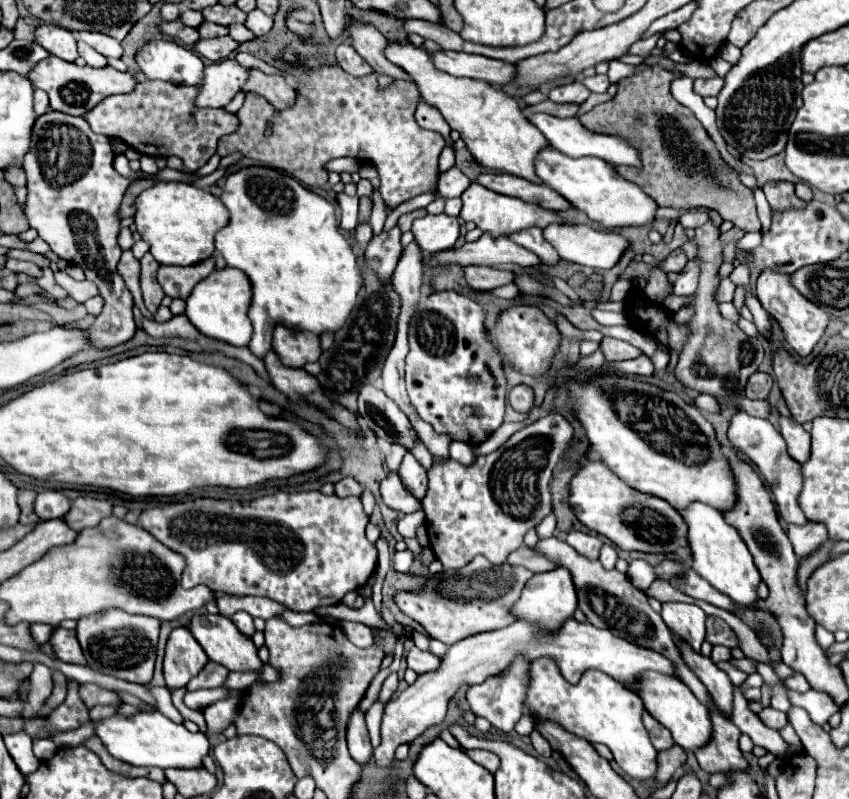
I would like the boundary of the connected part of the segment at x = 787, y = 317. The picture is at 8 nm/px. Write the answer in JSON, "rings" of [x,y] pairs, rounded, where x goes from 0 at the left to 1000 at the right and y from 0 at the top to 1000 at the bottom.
{"rings":[[[898,338],[898,343],[893,345],[893,363],[890,370],[895,375],[895,380],[900,383],[900,388],[912,395],[923,416],[926,428],[942,443],[942,446],[952,446],[959,436],[959,431],[966,426],[966,421],[973,413],[975,406],[975,393],[963,385],[959,378],[954,378],[952,373],[947,373],[931,350],[931,343],[914,343],[914,338]]]}

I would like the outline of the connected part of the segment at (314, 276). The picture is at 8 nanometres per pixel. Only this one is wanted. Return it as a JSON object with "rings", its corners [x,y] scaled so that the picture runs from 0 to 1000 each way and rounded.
{"rings":[[[290,208],[271,218],[261,235],[259,250],[269,260],[271,275],[254,290],[254,315],[261,318],[269,333],[290,340],[297,353],[297,380],[292,390],[299,408],[299,421],[292,433],[297,443],[304,448],[313,446],[318,438],[320,413],[327,403],[339,411],[365,413],[370,418],[386,413],[396,416],[419,380],[426,343],[412,305],[396,283],[393,255],[358,235],[344,220],[316,208]]]}

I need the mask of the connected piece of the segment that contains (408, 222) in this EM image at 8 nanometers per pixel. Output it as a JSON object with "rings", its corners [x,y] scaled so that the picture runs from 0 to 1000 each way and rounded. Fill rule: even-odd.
{"rings":[[[492,260],[492,263],[488,263],[488,265],[473,268],[473,273],[469,273],[469,280],[471,280],[473,290],[483,288],[483,283],[485,283],[485,275],[488,275],[488,273],[492,273],[492,270],[499,270],[499,268],[502,268],[502,263],[499,263],[499,260]]]}

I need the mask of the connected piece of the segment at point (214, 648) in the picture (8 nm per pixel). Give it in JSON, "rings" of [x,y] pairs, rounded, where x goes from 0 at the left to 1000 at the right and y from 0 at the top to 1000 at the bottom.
{"rings":[[[238,768],[238,771],[229,771],[221,786],[229,793],[229,798],[233,801],[233,806],[240,811],[245,824],[266,834],[271,841],[292,841],[292,839],[306,841],[309,839],[311,831],[304,824],[302,806],[297,804],[297,798],[287,798],[287,793],[283,793],[283,788],[278,788],[278,783],[271,773],[264,773],[257,768]]]}

